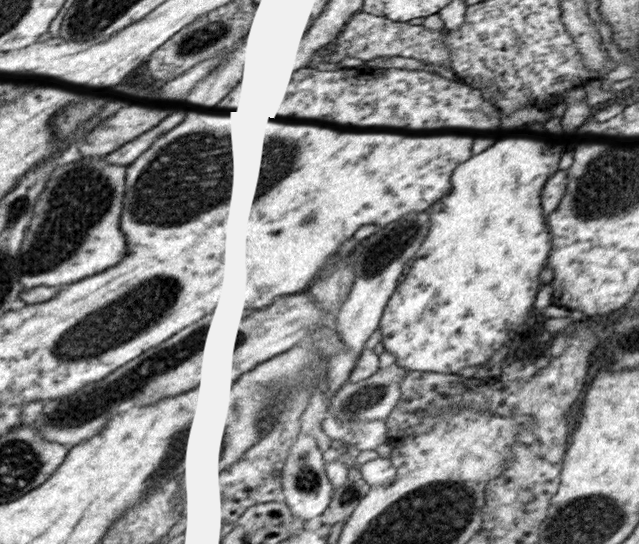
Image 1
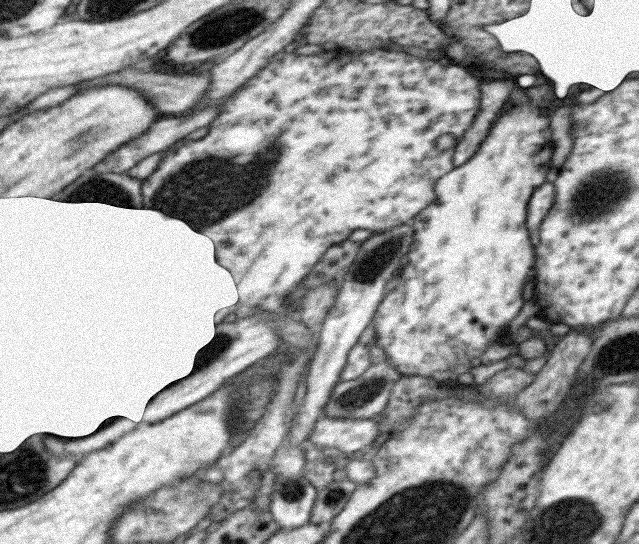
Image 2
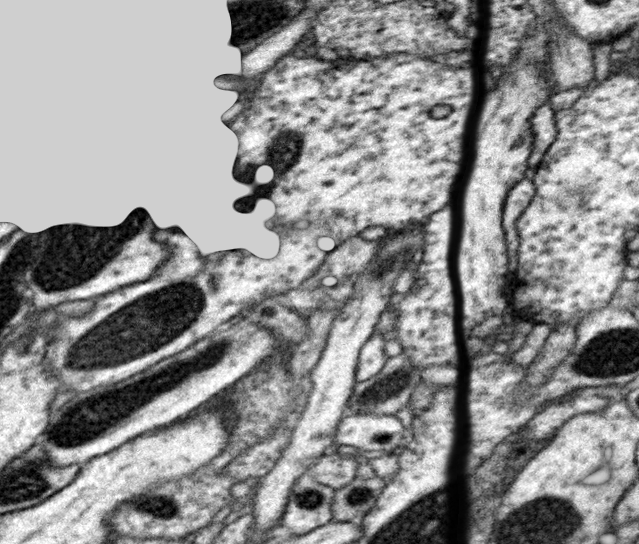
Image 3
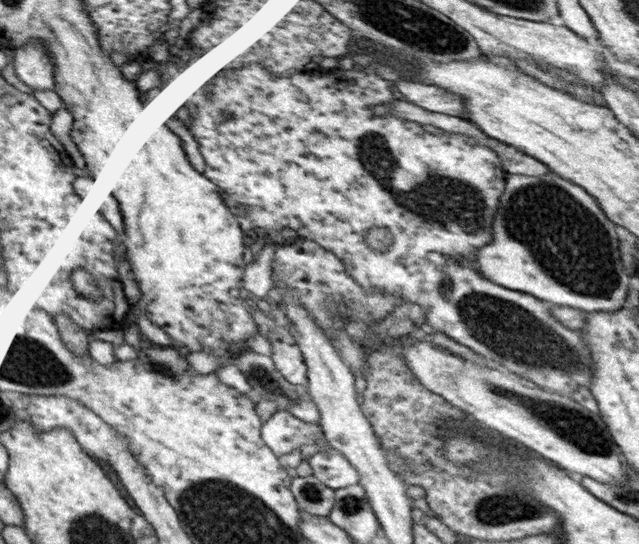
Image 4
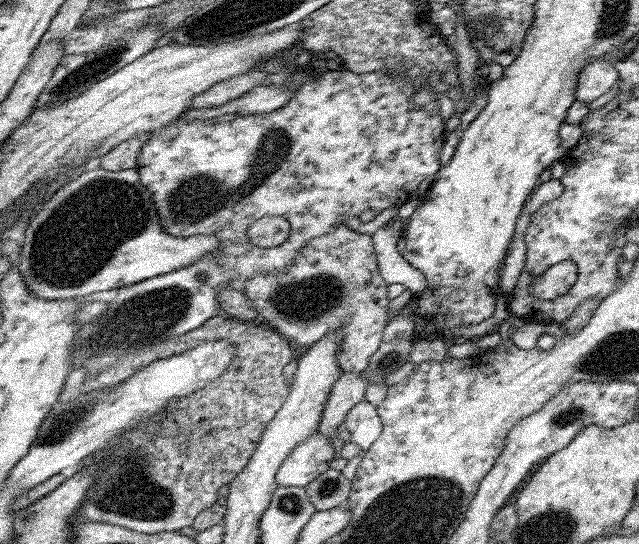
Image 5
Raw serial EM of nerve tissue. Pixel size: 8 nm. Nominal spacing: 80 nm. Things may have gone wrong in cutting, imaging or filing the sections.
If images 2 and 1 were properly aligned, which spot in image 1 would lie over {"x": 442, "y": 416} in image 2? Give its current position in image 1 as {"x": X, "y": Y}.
{"x": 453, "y": 411}

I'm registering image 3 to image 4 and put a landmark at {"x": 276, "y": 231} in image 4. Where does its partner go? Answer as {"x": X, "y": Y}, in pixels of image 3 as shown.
{"x": 388, "y": 223}

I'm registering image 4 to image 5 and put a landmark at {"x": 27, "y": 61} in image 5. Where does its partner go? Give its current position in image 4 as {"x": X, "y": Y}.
{"x": 622, "y": 69}

